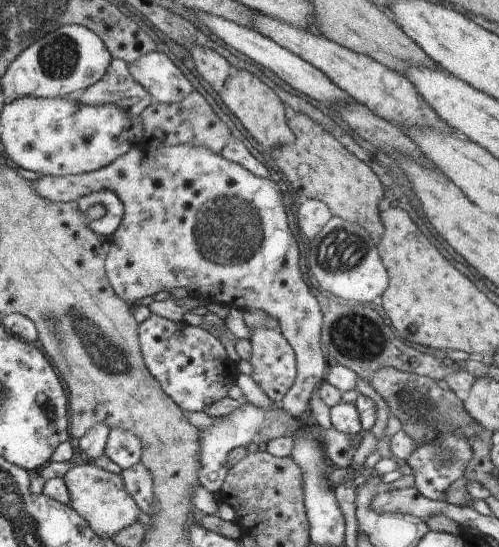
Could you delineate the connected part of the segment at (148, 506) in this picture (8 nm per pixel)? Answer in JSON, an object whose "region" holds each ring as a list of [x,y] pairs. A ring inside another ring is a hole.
{"region":[[[141,463],[121,471],[122,481],[125,483],[128,495],[134,499],[136,505],[147,515],[152,513],[154,504],[153,479],[150,471]]]}

